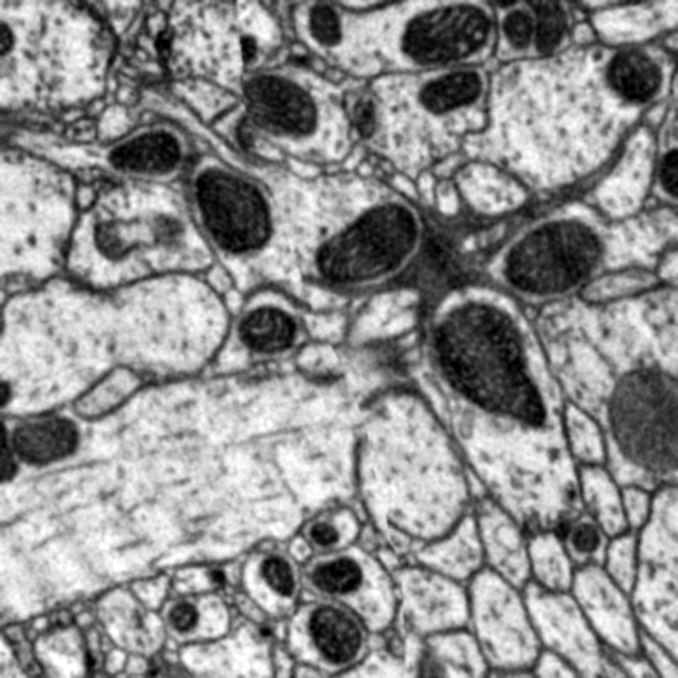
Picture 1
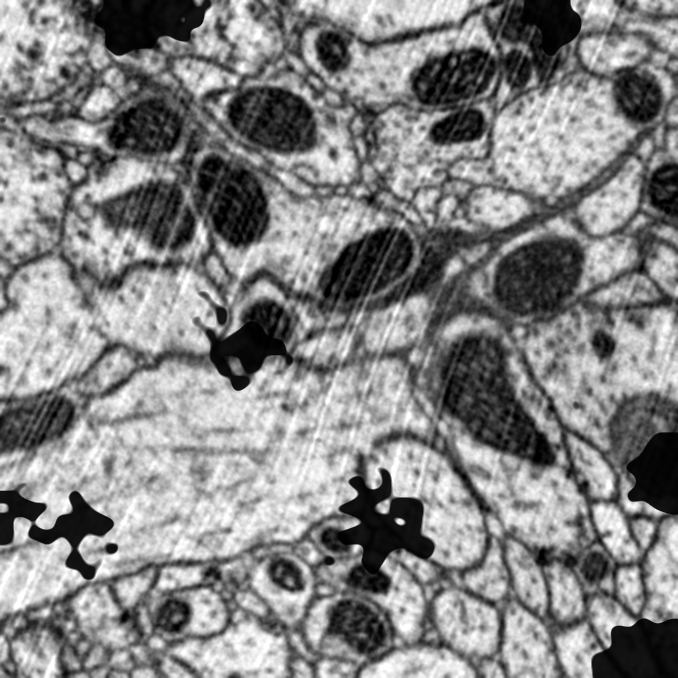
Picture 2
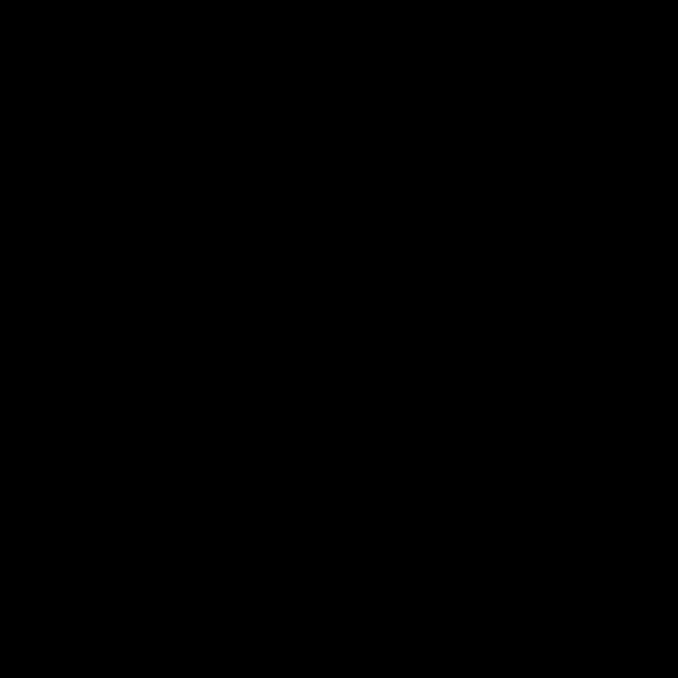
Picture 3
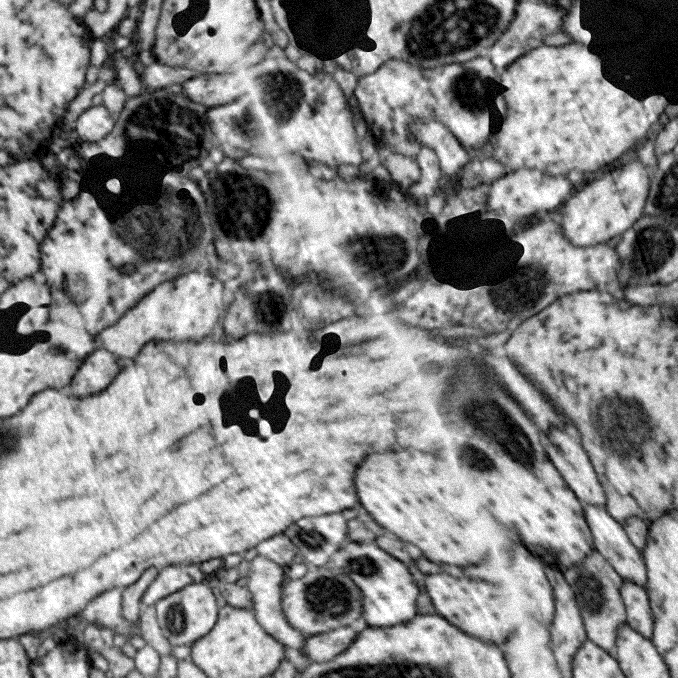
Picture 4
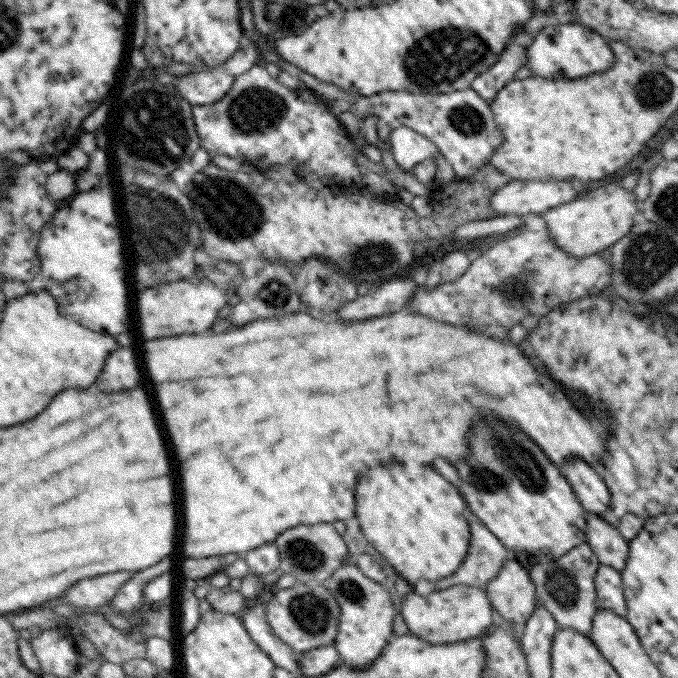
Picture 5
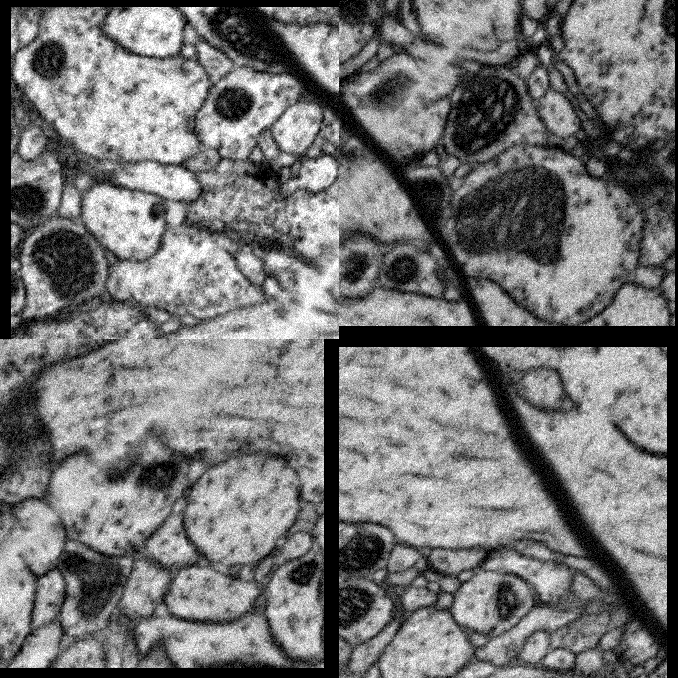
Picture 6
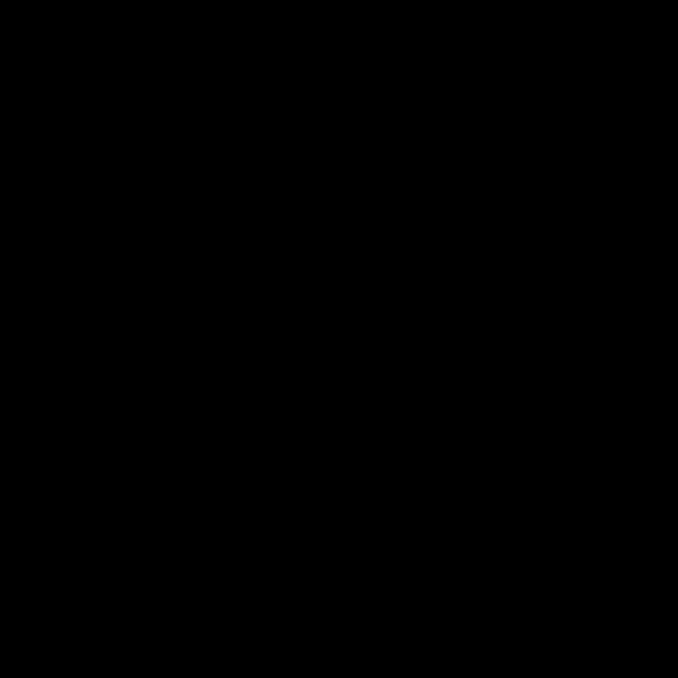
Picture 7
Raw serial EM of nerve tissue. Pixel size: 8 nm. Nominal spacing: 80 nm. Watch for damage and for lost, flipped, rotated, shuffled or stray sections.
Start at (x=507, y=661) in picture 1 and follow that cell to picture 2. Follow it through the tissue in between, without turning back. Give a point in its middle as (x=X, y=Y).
(x=526, y=651)

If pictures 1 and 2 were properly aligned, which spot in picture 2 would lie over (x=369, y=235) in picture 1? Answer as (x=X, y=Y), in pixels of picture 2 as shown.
(x=369, y=256)

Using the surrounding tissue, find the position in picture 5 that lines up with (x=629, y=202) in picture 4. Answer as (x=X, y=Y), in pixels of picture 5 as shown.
(x=626, y=212)

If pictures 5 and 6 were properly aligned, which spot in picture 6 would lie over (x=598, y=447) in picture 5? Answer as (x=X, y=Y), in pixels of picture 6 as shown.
(x=64, y=422)

